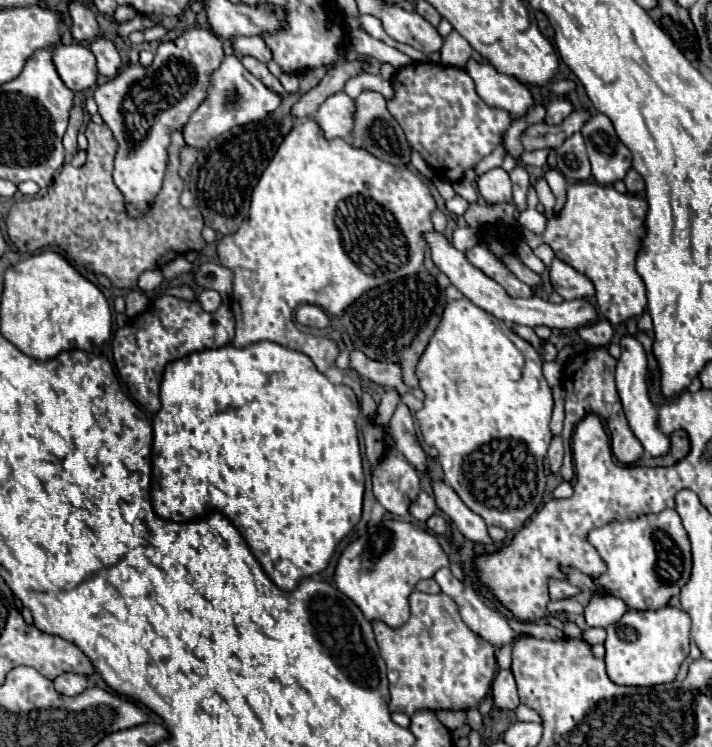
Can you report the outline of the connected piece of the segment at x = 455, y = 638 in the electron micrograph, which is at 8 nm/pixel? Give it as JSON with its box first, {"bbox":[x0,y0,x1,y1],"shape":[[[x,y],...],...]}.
{"bbox":[373,592,497,716],"shape":[[[413,592],[411,598],[411,616],[407,624],[401,628],[393,630],[383,622],[373,622],[373,632],[375,640],[381,650],[381,658],[387,664],[387,678],[389,678],[389,692],[391,692],[391,712],[405,712],[407,716],[413,716],[413,712],[421,710],[469,710],[477,708],[481,700],[487,696],[497,660],[493,654],[493,646],[483,640],[479,634],[467,628],[467,624],[461,620],[457,612],[457,604],[449,600],[445,594],[423,594],[423,592]]]}

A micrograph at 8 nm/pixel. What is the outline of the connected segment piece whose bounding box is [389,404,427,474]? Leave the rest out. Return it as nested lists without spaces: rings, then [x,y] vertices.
[[[399,404],[391,422],[389,422],[389,434],[395,440],[395,448],[405,456],[405,460],[415,466],[421,474],[427,474],[427,454],[423,452],[421,444],[417,444],[415,434],[415,422],[405,404]]]

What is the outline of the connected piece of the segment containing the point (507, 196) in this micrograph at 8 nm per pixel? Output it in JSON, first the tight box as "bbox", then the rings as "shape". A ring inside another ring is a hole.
{"bbox":[477,168,511,204],"shape":[[[493,168],[487,174],[479,176],[477,186],[479,186],[479,194],[489,204],[511,202],[511,180],[503,168]]]}

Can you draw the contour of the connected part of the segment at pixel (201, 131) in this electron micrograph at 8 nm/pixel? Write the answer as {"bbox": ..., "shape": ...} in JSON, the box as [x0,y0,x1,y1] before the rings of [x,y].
{"bbox":[183,54,283,150],"shape":[[[227,54],[225,60],[221,62],[221,66],[211,72],[207,98],[189,116],[187,124],[183,126],[183,138],[185,138],[187,146],[201,150],[201,148],[205,148],[205,144],[209,144],[209,140],[217,138],[221,132],[227,132],[233,126],[249,124],[253,120],[263,120],[269,112],[273,112],[281,104],[281,100],[283,98],[277,96],[275,92],[269,92],[269,88],[265,88],[261,84],[261,80],[257,80],[255,76],[245,72],[243,64],[237,60],[237,56]]]}

